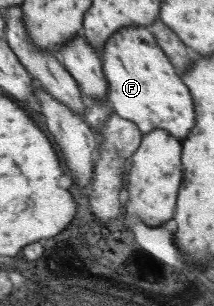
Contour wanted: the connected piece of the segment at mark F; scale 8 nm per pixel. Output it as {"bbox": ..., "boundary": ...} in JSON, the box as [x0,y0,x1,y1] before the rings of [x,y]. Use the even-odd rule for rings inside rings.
{"bbox":[102,28,194,142],"boundary":[[[126,28],[108,38],[102,48],[102,72],[106,79],[106,96],[112,110],[123,119],[136,125],[141,135],[151,130],[163,130],[168,136],[174,136],[178,142],[186,138],[190,128],[194,126],[194,108],[187,86],[175,72],[173,64],[167,59],[159,46],[156,46],[152,34],[144,28]]]}

